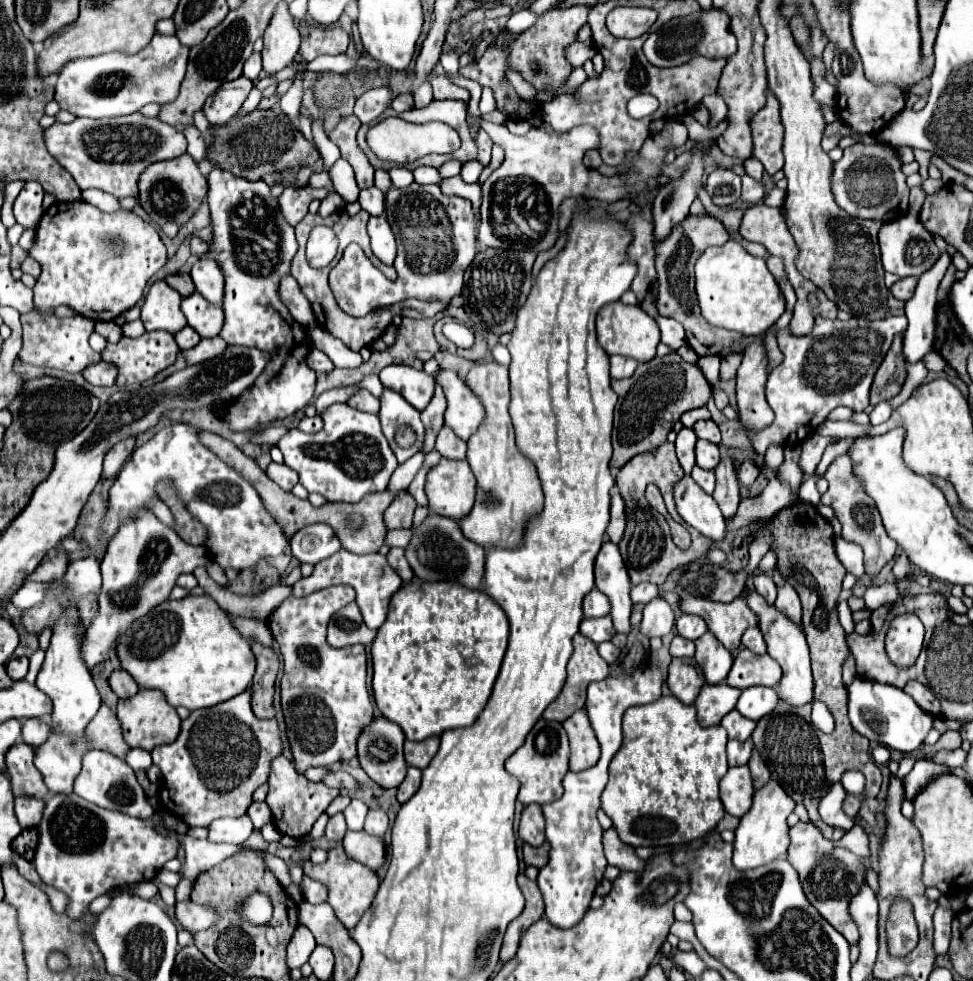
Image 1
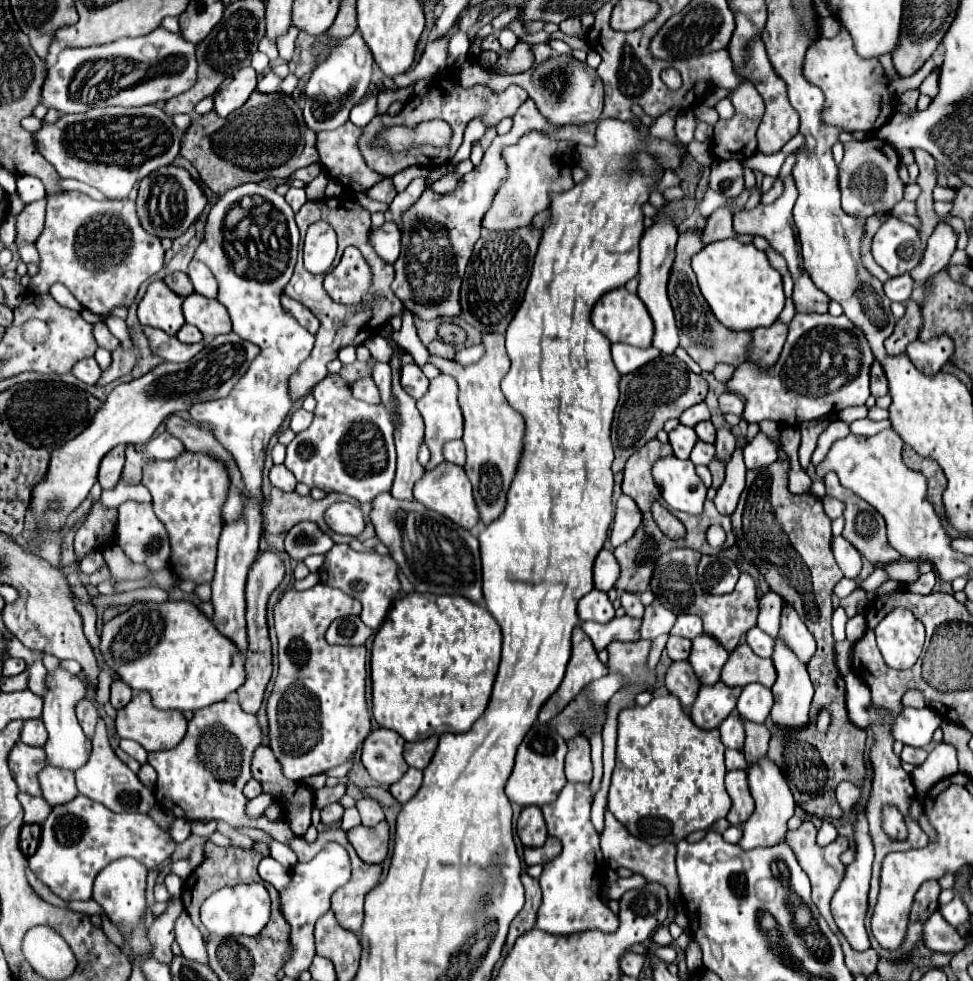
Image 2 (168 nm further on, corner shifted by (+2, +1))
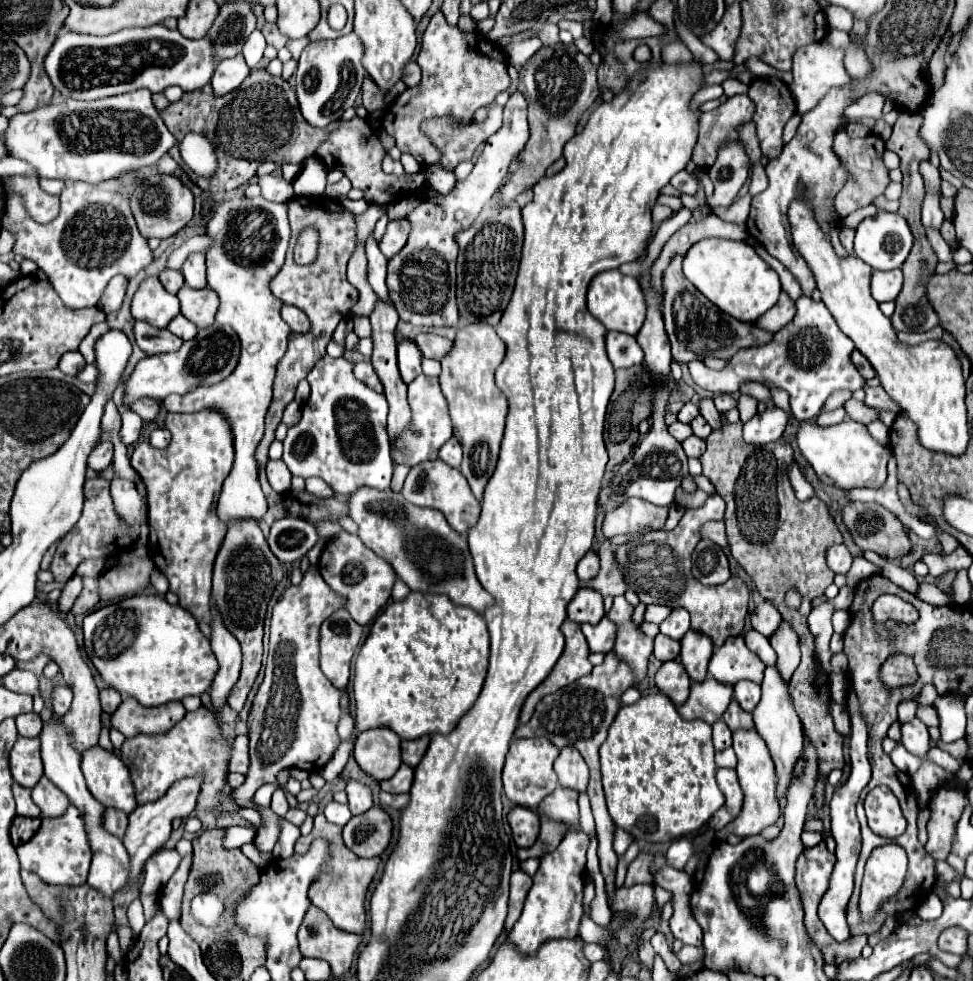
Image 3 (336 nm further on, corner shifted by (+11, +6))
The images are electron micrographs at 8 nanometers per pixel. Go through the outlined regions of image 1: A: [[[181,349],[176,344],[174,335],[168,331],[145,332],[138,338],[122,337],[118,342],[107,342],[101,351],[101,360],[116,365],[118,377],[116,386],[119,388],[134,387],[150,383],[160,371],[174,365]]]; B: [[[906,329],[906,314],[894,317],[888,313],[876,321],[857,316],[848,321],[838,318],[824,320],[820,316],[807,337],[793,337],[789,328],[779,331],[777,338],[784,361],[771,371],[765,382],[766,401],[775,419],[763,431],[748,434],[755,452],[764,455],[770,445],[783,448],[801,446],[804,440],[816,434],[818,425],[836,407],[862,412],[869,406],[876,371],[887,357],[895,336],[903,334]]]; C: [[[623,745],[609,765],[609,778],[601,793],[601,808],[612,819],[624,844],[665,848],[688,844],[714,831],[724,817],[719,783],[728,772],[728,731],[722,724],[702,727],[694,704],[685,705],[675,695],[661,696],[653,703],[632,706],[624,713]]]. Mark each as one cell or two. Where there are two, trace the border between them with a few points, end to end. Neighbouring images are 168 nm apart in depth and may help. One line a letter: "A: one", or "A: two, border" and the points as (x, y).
A: one
B: one
C: one

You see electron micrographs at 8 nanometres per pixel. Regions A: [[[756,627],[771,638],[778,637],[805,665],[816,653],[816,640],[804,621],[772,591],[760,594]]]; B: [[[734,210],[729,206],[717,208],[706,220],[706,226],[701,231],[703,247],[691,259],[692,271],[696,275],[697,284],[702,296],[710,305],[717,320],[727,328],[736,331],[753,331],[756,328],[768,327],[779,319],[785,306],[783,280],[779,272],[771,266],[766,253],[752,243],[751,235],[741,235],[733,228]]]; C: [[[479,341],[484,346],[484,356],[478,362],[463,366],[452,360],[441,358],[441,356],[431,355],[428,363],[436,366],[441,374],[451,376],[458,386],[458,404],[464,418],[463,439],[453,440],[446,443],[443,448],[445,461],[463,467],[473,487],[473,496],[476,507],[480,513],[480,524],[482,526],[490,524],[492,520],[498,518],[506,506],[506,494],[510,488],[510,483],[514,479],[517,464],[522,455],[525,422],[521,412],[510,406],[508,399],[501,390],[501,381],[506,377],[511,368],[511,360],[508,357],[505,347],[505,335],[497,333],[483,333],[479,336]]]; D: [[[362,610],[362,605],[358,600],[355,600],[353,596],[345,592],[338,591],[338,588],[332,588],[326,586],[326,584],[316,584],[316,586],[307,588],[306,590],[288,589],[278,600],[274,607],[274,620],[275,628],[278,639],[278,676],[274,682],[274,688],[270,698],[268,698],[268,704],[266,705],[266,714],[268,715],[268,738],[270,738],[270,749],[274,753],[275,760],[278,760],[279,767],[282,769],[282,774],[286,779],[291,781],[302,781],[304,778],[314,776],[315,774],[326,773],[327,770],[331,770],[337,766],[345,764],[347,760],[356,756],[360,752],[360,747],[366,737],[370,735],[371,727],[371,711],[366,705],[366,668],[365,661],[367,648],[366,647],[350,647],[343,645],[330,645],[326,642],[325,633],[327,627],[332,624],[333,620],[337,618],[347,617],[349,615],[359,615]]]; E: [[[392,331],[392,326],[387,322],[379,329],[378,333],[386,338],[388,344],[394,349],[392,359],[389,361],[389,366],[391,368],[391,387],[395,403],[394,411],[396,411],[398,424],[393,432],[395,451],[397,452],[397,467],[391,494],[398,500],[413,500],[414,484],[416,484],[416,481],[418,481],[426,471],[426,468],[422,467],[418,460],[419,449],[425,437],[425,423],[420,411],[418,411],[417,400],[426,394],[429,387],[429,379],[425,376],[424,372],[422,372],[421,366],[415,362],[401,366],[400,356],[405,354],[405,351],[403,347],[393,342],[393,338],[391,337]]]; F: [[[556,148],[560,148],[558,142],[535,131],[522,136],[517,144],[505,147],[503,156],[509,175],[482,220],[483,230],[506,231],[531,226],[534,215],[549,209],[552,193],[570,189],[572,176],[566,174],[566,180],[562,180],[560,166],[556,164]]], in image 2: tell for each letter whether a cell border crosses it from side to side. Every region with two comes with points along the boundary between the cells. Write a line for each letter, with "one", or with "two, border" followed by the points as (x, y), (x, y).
A: two, border (785, 604), (781, 608), (777, 636)
B: two, border (751, 243), (745, 243), (734, 237), (728, 237), (703, 245)
C: two, border (463, 439), (464, 453), (464, 466)
D: one
E: two, border (401, 366), (400, 385), (416, 401)
F: one

